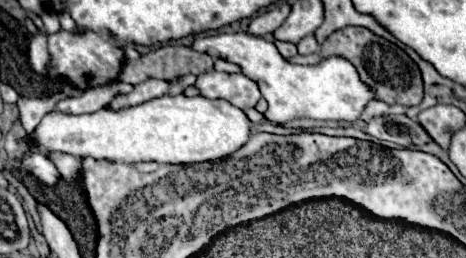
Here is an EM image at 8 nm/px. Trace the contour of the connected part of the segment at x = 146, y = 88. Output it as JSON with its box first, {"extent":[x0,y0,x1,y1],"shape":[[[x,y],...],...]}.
{"extent":[106,79,170,109],"shape":[[[148,79],[140,85],[134,87],[132,93],[128,95],[122,95],[120,101],[112,101],[106,107],[109,109],[118,109],[132,107],[132,105],[138,105],[138,103],[144,103],[146,99],[154,99],[154,97],[160,97],[160,95],[166,95],[170,91],[170,81],[164,81],[164,79]]]}

